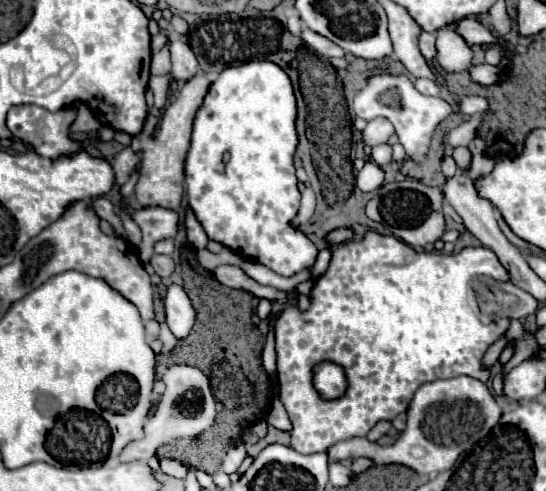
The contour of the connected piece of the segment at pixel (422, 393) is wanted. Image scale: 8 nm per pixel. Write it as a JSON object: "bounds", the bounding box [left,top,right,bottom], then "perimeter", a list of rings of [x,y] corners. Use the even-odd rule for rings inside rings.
{"bounds":[328,376,502,474],"perimeter":[[[456,376],[448,380],[434,380],[414,394],[408,408],[408,424],[406,430],[392,446],[380,446],[366,438],[350,438],[338,442],[328,450],[330,462],[354,460],[366,456],[374,460],[376,466],[382,464],[404,464],[418,474],[434,474],[444,472],[454,466],[456,458],[470,450],[478,440],[482,440],[500,420],[502,410],[498,408],[494,396],[486,388],[484,382],[470,376]]]}

